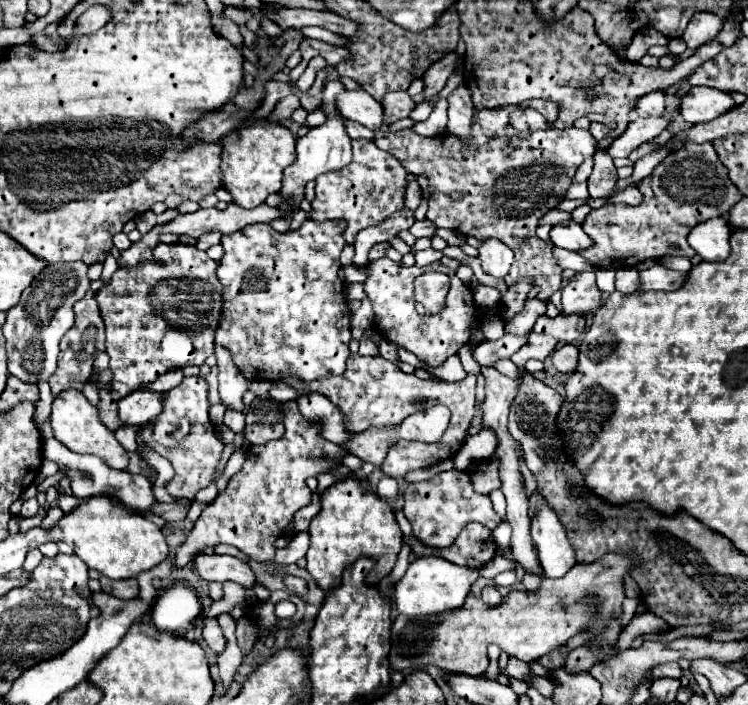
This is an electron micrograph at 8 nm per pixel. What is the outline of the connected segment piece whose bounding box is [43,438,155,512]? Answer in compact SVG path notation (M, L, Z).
M55 438L45 440L43 444L43 456L47 460L57 462L59 470L63 472L63 476L67 476L71 480L71 490L75 496L79 498L89 498L89 496L99 496L99 494L113 494L119 500L123 500L125 504L137 508L137 510L149 510L151 504L155 502L153 496L153 484L149 484L147 476L143 474L131 474L127 470L113 470L109 468L101 458L97 456L89 456L89 454L75 454L69 452L69 448L65 448L65 444L61 444Z

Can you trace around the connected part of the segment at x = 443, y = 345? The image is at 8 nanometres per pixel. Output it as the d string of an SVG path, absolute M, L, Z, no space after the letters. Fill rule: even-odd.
M379 258L371 260L367 266L367 280L365 280L365 294L373 304L375 310L375 326L377 330L391 342L407 348L413 352L419 360L423 360L429 366L441 366L451 354L457 354L457 350L469 342L469 324L473 316L481 314L473 302L473 292L463 284L455 275L453 270L436 261L428 266L411 266L405 268L399 262L391 262L389 258ZM437 270L443 272L450 278L450 288L447 294L447 301L443 310L435 316L421 316L415 310L415 300L413 300L413 282L417 276Z

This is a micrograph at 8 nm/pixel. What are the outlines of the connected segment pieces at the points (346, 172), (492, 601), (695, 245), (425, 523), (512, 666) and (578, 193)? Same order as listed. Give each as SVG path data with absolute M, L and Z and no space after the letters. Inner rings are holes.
M353 140L353 162L337 172L327 172L325 176L317 178L317 186L315 186L315 200L311 202L311 218L315 222L325 222L325 220L345 220L347 222L347 236L355 238L359 230L375 226L383 220L387 220L391 214L399 212L405 208L405 190L407 190L407 172L403 168L403 164L389 152L383 152L377 148L369 140Z
M487 586L487 588L481 590L481 600L483 600L485 604L489 604L489 606L495 606L495 604L501 604L501 594L499 594L497 588Z
M713 218L697 224L687 236L689 246L707 262L723 262L729 256L731 228L725 218Z
M459 470L441 472L431 480L409 484L403 494L403 500L405 500L403 512L413 526L413 534L425 544L435 548L447 548L449 544L453 544L461 528L465 528L465 524L469 522L485 522L489 530L501 524L501 518L493 510L491 498L475 492L469 476L465 476L465 472Z
M509 660L505 672L507 672L509 676L521 680L523 676L527 676L527 672L529 672L529 664L521 664L521 660Z
M587 182L572 184L565 195L565 199L586 199L589 197Z

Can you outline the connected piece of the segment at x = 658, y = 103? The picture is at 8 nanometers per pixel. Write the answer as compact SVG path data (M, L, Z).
M649 92L645 96L639 96L637 104L635 104L635 112L637 116L645 118L645 116L659 116L665 110L665 94L663 92Z

